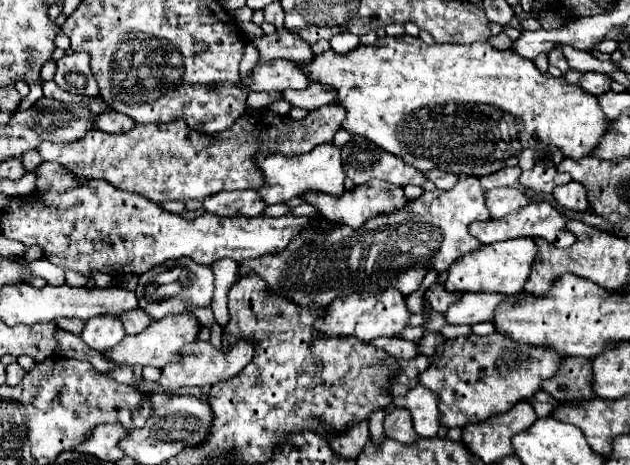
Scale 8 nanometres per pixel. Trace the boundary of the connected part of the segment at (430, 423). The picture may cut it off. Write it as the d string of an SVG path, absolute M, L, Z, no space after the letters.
M422 385L412 387L404 397L392 397L394 407L404 407L412 415L414 431L420 437L436 437L440 421L438 421L438 403L436 395Z

